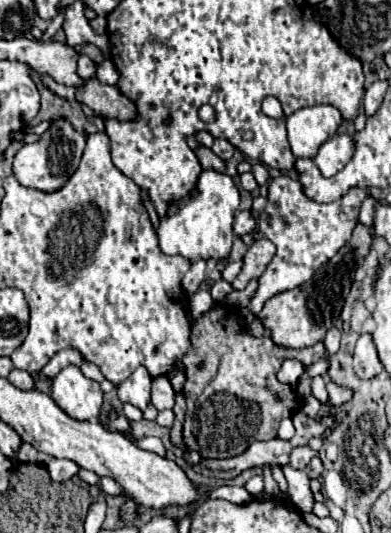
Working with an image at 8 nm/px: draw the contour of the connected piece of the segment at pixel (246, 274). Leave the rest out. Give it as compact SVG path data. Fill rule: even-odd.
M267 238L255 240L253 246L249 246L247 254L243 256L243 268L241 268L239 276L233 280L233 288L235 290L243 290L249 280L259 278L265 272L267 264L271 262L273 254L275 254L273 242L269 242Z

